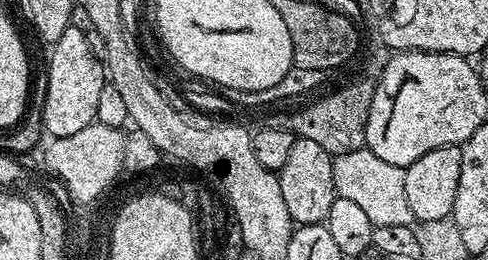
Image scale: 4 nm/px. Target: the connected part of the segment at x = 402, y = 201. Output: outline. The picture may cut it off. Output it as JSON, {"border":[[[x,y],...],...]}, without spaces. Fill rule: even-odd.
{"border":[[[365,147],[337,154],[332,167],[335,194],[358,204],[367,213],[368,219],[372,219],[374,226],[384,227],[415,224],[412,207],[408,207],[408,198],[404,195],[405,174],[406,170],[396,167],[396,163],[384,163],[380,155]]]}

